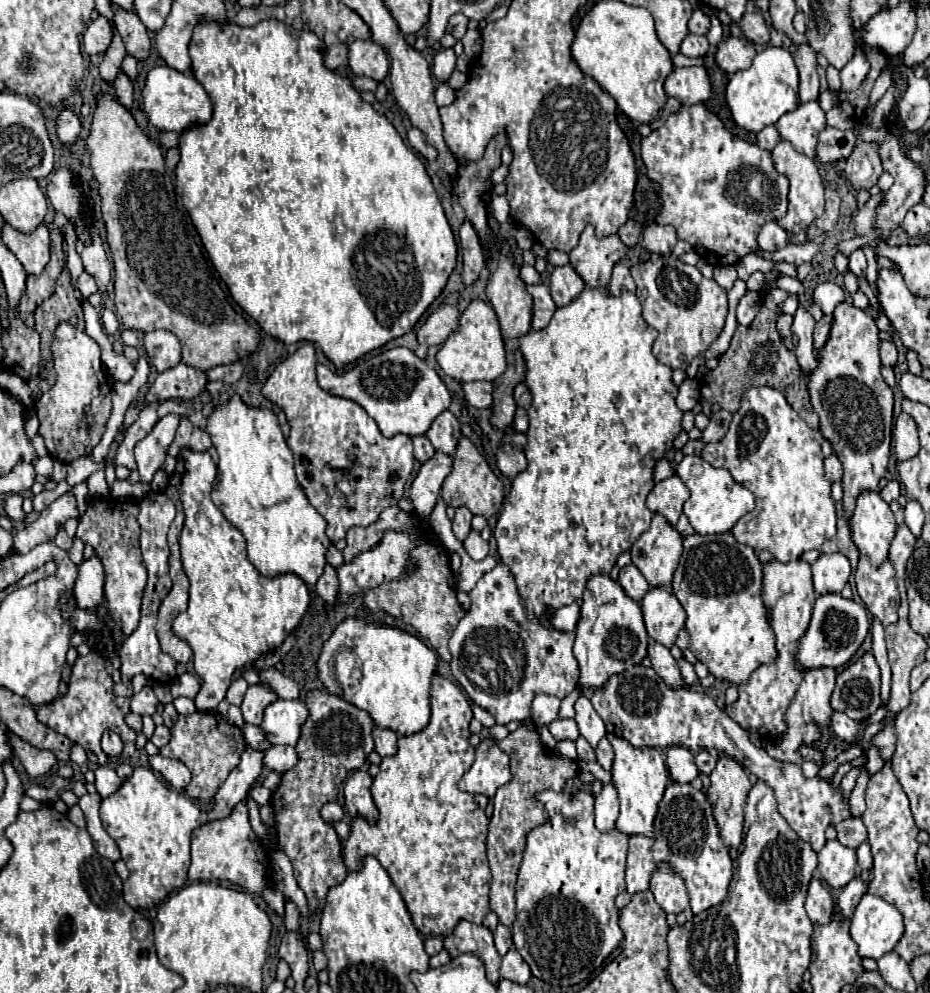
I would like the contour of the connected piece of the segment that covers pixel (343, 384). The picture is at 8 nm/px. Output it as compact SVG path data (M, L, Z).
M404 346L376 354L370 360L360 360L346 372L334 372L322 364L318 364L316 370L318 384L326 392L358 402L378 424L384 436L394 436L400 432L406 436L426 434L434 418L450 406L450 394L436 370L428 368L424 360Z

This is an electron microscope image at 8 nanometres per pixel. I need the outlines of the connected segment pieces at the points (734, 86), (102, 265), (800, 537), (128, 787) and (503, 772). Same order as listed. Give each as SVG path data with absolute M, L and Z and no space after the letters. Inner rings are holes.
M766 48L756 54L750 68L732 76L726 86L726 102L732 110L734 122L748 132L760 132L768 124L776 124L786 112L800 106L798 100L798 70L792 54L786 48Z
M90 230L90 244L84 246L82 262L84 262L84 270L96 280L98 292L104 294L106 286L108 286L108 282L112 278L112 266L108 262L108 256L104 252L102 240L100 240L96 230Z
M764 386L764 388L750 388L750 390L746 390L746 392L742 394L740 408L738 408L738 412L734 414L734 420L732 420L730 430L728 430L728 434L724 436L724 440L718 442L718 444L706 444L706 446L704 446L704 452L702 452L702 458L704 458L706 462L710 462L710 464L716 466L716 468L726 468L726 470L730 470L730 474L734 476L734 480L740 482L744 488L748 488L748 490L756 496L756 508L754 508L752 512L744 514L744 516L734 524L734 528L732 528L732 534L736 532L734 538L736 538L740 544L748 544L748 546L754 548L754 550L768 550L768 552L772 552L774 558L780 560L780 562L792 562L792 560L800 558L800 554L806 552L806 550L820 550L820 546L836 534L836 508L834 508L834 500L830 498L830 482L824 478L824 454L822 454L822 450L820 450L822 440L824 440L822 434L820 434L818 430L812 430L812 428L808 428L808 426L804 424L804 420L792 410L792 406L786 402L786 398L784 398L784 394L782 394L780 390L774 390L774 388Z
M246 746L238 768L230 772L226 782L216 794L216 802L210 812L200 810L182 792L164 784L150 768L134 768L134 774L124 784L102 800L100 820L104 830L116 840L122 860L126 862L130 876L124 882L124 900L132 908L160 906L170 894L178 892L188 882L190 866L190 834L194 828L226 818L232 808L248 796L252 784L262 772L264 752Z
M486 738L476 748L476 760L458 782L458 788L470 794L484 794L492 798L496 790L510 778L512 774L508 768L508 754L498 748L496 740Z

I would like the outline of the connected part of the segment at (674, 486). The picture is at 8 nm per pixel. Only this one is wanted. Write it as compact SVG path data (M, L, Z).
M674 474L666 480L660 480L654 484L654 488L648 494L646 506L650 512L666 516L670 524L678 522L678 516L682 514L682 504L688 500L690 492L684 486L684 482Z

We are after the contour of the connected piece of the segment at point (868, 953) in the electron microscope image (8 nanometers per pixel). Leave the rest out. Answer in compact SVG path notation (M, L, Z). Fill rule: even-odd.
M864 894L862 896L862 900L858 902L856 912L852 916L852 922L850 922L850 936L858 944L858 954L862 958L874 958L874 960L878 960L884 954L892 952L892 948L900 940L902 932L904 932L902 914L898 912L896 906L888 904L880 896L872 896L872 894Z

